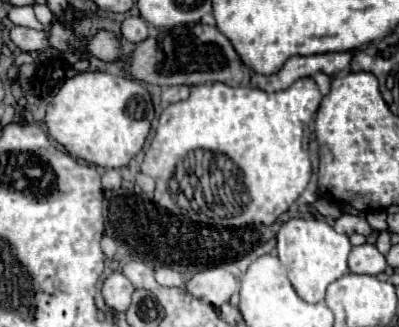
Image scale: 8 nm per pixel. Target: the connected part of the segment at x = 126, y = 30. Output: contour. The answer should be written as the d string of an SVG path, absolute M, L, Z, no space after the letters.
M126 16L120 26L120 32L128 42L138 44L148 38L148 24L140 16Z

